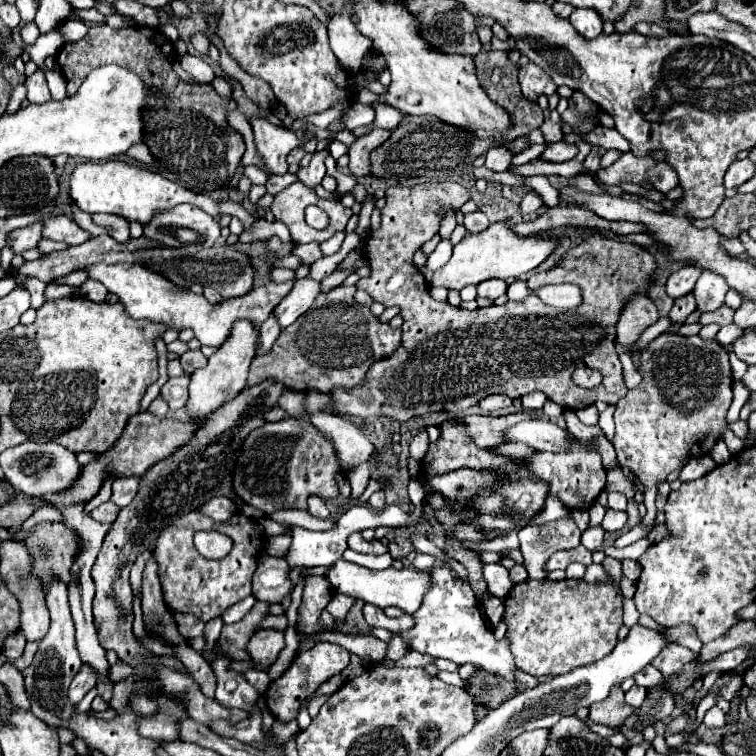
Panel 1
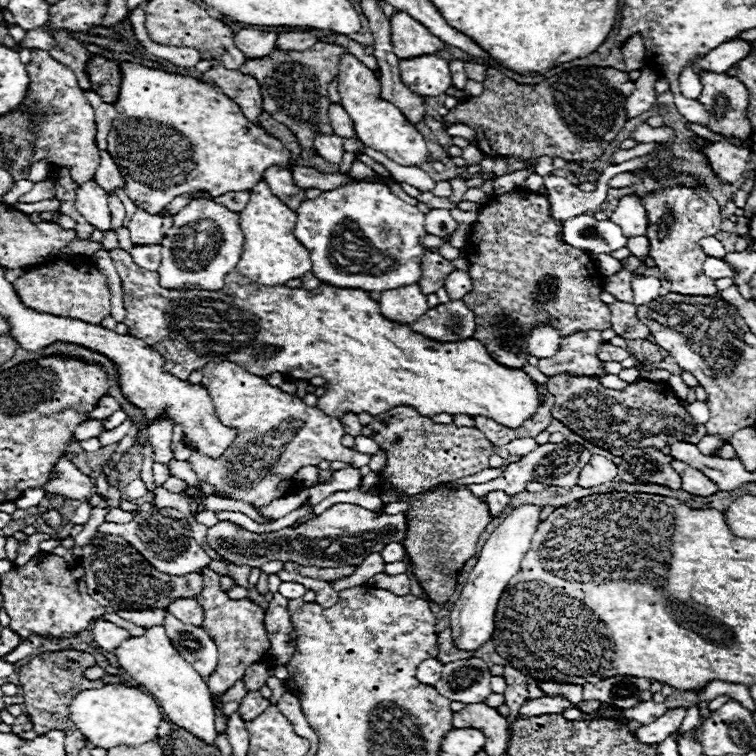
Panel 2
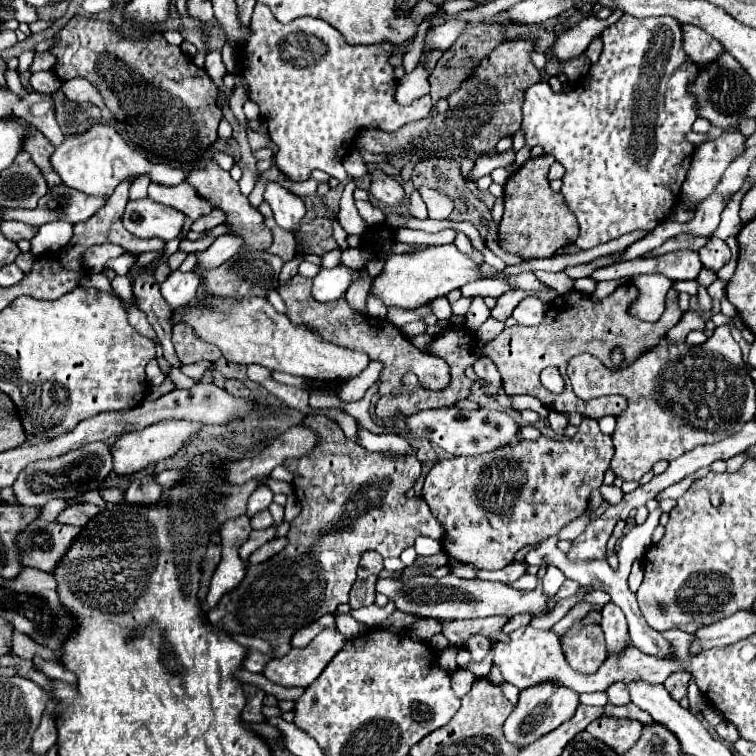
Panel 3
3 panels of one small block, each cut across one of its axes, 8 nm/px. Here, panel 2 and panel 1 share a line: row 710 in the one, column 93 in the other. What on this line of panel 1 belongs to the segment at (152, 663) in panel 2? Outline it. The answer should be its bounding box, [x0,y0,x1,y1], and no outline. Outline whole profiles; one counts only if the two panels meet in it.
[70,162,254,228]

